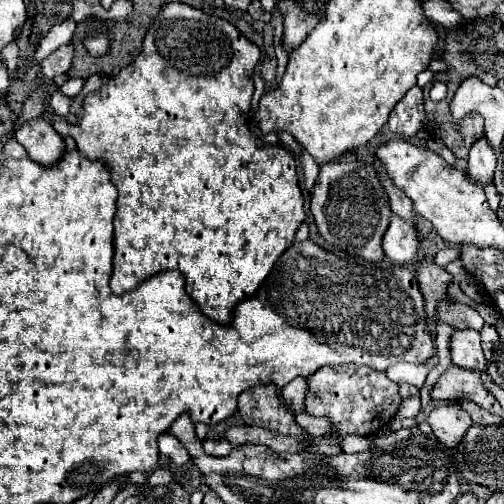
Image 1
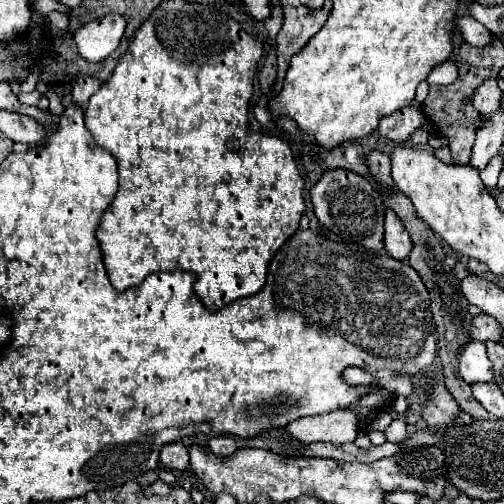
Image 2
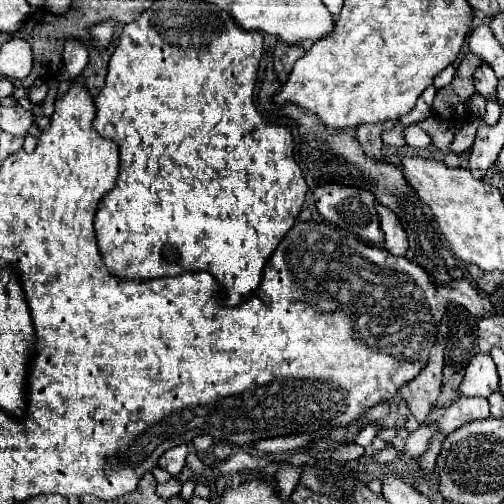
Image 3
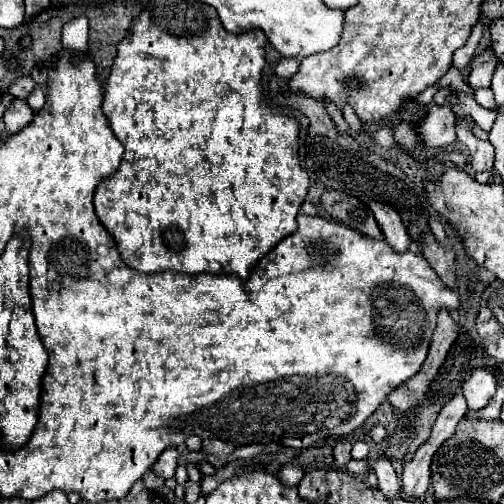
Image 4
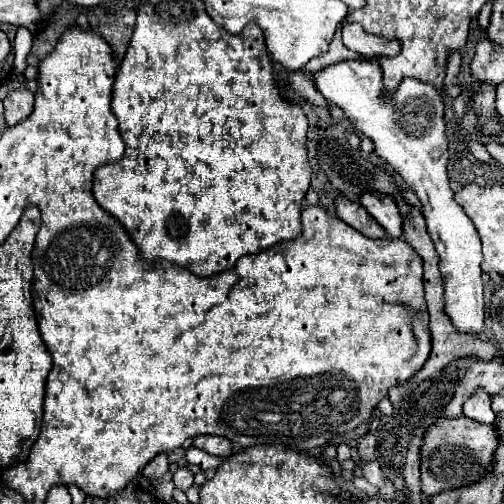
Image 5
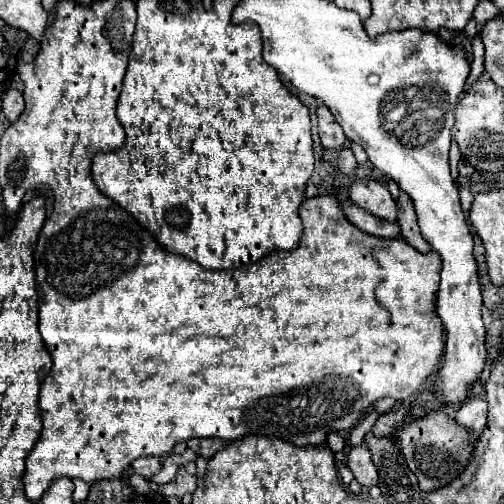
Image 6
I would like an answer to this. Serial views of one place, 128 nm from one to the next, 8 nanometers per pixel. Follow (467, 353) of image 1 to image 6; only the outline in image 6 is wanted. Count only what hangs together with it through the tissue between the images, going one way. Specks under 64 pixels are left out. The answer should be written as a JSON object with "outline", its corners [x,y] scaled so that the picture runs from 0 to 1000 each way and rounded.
{"outline":[[[940,790],[940,794],[929,794],[929,798],[905,817],[901,833],[905,833],[913,845],[929,849],[929,853],[933,853],[933,865],[944,869],[944,865],[952,865],[960,841],[964,841],[964,821],[968,821],[968,817],[964,817],[964,798]]]}

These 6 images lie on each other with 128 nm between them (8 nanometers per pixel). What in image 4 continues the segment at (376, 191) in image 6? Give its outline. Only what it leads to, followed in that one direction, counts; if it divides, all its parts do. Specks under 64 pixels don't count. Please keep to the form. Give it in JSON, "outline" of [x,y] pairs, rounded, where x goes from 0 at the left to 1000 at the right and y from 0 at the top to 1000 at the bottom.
{"outline":[[[746,397],[730,401],[730,409],[734,409],[734,417],[742,421],[742,433],[746,433],[754,456],[762,460],[766,480],[770,480],[782,496],[802,500],[802,496],[810,492],[810,484],[813,484],[813,468],[810,468],[802,444],[798,444],[790,421],[786,421],[778,409],[770,409],[770,405],[762,405],[762,401],[746,401]]]}

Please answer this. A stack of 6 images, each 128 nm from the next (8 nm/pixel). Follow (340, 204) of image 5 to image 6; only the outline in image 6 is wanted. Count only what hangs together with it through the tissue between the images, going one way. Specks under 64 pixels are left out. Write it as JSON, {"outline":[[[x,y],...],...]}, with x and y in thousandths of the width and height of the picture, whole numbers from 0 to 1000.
{"outline":[[[683,409],[683,425],[690,429],[690,437],[710,448],[718,460],[738,464],[738,468],[754,468],[754,472],[790,472],[794,468],[794,448],[786,440],[774,437],[758,437],[738,429],[734,421],[710,413],[710,409]]]}

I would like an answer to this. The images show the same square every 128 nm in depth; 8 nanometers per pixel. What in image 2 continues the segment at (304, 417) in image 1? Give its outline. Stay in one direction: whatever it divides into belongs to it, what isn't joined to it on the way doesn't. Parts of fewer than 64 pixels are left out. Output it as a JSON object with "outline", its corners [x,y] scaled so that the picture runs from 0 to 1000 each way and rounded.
{"outline":[[[702,813],[655,817],[643,825],[607,825],[567,845],[567,865],[599,881],[619,877],[702,877],[710,849],[710,821]]]}

